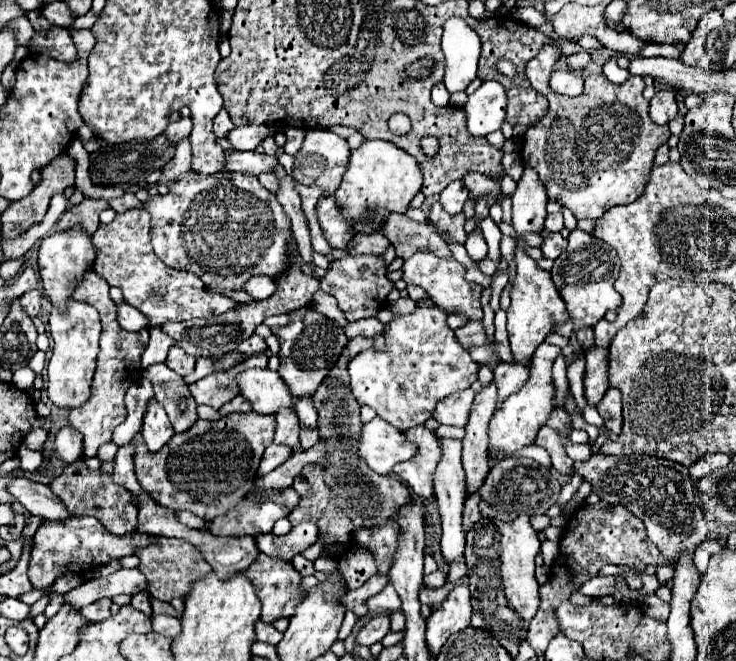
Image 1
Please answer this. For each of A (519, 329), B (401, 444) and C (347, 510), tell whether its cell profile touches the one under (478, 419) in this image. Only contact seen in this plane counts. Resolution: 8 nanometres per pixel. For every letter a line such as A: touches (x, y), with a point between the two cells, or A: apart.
A: apart
B: apart
C: apart

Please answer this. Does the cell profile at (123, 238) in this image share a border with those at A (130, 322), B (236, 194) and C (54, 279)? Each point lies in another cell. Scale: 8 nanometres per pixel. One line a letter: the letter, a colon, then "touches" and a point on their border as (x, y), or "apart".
A: touches (139, 311)
B: touches (165, 262)
C: touches (95, 250)

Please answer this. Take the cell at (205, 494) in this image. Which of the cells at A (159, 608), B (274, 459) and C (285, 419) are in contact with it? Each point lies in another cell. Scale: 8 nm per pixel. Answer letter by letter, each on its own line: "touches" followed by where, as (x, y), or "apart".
A: apart
B: touches (261, 458)
C: touches (275, 428)

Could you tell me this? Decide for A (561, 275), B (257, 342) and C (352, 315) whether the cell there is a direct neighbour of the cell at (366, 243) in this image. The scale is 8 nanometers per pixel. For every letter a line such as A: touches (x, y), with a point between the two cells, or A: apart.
A: apart
B: apart
C: touches (364, 254)

